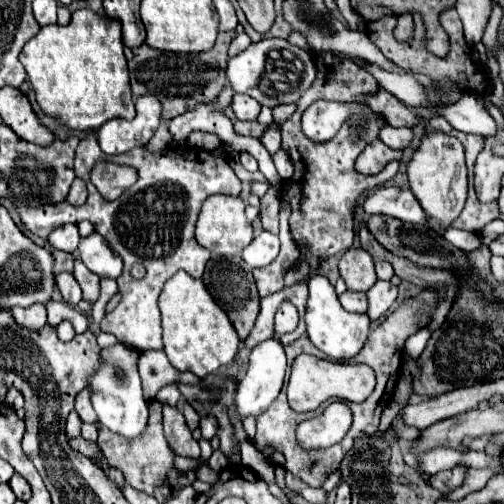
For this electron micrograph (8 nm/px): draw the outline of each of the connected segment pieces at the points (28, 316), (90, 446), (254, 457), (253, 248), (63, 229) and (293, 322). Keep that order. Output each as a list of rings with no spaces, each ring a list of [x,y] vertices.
[[[34,304],[28,308],[12,308],[12,316],[14,320],[18,320],[20,326],[26,326],[28,330],[42,330],[42,326],[46,326],[46,308],[42,304]]]
[[[81,436],[75,439],[70,439],[69,444],[72,448],[74,448],[74,450],[80,452],[88,458],[101,453],[101,450],[96,442],[87,441]]]
[[[244,442],[242,444],[242,464],[246,468],[250,468],[252,472],[256,472],[262,480],[266,480],[268,484],[276,484],[274,478],[274,464],[270,464],[268,458],[264,458],[264,454],[260,454],[252,442]]]
[[[264,230],[260,236],[256,236],[256,238],[246,246],[246,250],[242,252],[242,258],[246,260],[246,264],[248,264],[250,268],[260,268],[260,266],[270,264],[270,262],[278,256],[278,250],[280,250],[280,240],[278,240],[278,236]]]
[[[64,224],[48,236],[48,244],[56,250],[62,250],[62,252],[76,252],[78,242],[80,242],[80,234],[78,234],[76,224]]]
[[[282,302],[276,312],[276,334],[292,332],[298,326],[298,310],[291,302]]]

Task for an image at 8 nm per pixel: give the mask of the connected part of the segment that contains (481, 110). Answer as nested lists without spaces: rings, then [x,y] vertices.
[[[472,90],[462,92],[460,100],[446,104],[444,108],[438,108],[438,114],[444,114],[446,120],[456,130],[462,132],[482,134],[482,136],[496,136],[498,132],[498,124],[494,124],[494,118],[488,114],[484,106],[484,96]]]

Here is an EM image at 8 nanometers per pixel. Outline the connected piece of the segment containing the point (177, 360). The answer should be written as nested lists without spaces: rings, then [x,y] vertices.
[[[176,272],[164,284],[158,306],[162,312],[164,352],[176,370],[190,370],[198,378],[204,378],[216,370],[224,370],[236,360],[240,344],[238,334],[232,322],[226,318],[226,312],[214,302],[202,280],[190,278],[186,272]]]

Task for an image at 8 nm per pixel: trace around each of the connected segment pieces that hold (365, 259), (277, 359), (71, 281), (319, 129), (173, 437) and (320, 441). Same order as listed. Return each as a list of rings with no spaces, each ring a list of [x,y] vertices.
[[[362,248],[346,250],[344,256],[340,258],[338,268],[348,290],[354,290],[354,292],[368,292],[378,280],[374,272],[374,260]]]
[[[266,340],[260,342],[256,348],[252,348],[250,352],[250,364],[248,370],[244,374],[244,380],[238,384],[236,390],[236,410],[240,420],[244,420],[246,416],[260,416],[280,394],[282,384],[284,384],[284,372],[286,372],[286,352],[284,352],[284,344],[280,340]]]
[[[58,274],[56,276],[56,286],[58,286],[66,304],[76,306],[82,300],[82,290],[80,290],[80,286],[78,286],[78,282],[72,274]]]
[[[318,100],[304,112],[302,130],[314,142],[326,142],[340,130],[342,122],[346,122],[352,114],[362,114],[365,118],[371,116],[370,108],[366,108],[366,114],[364,114],[364,106],[360,104]]]
[[[164,404],[164,434],[178,456],[200,458],[200,446],[192,438],[192,432],[184,420],[184,414],[178,406]]]
[[[330,402],[322,414],[302,420],[296,426],[296,442],[302,450],[318,450],[338,444],[352,424],[352,414],[346,402]]]

